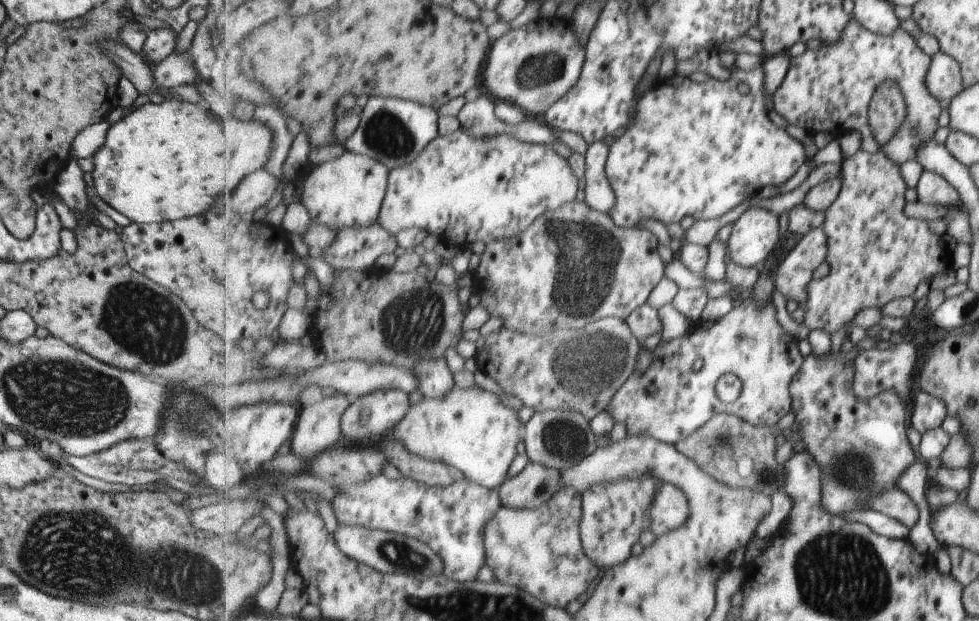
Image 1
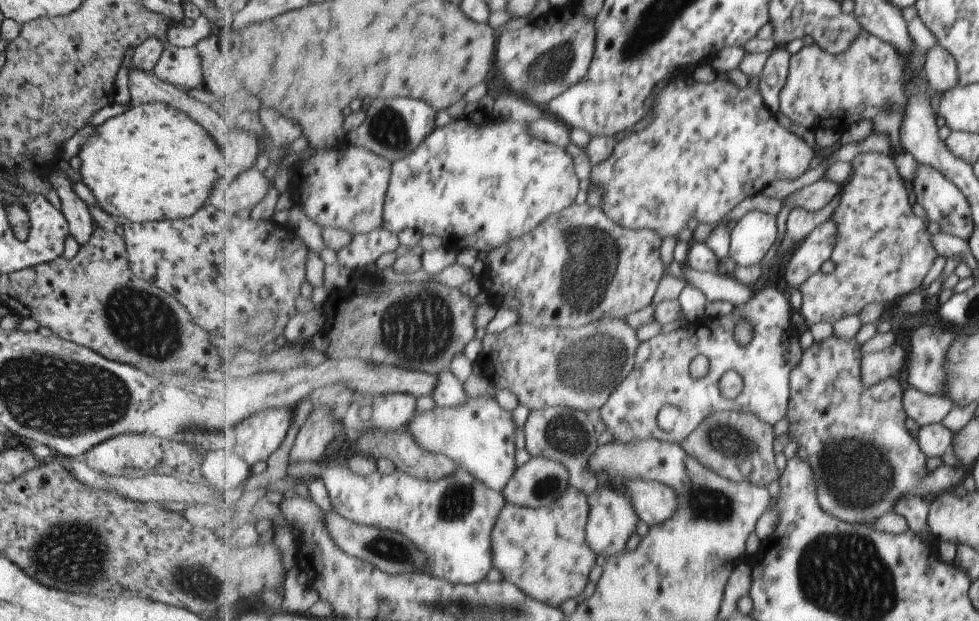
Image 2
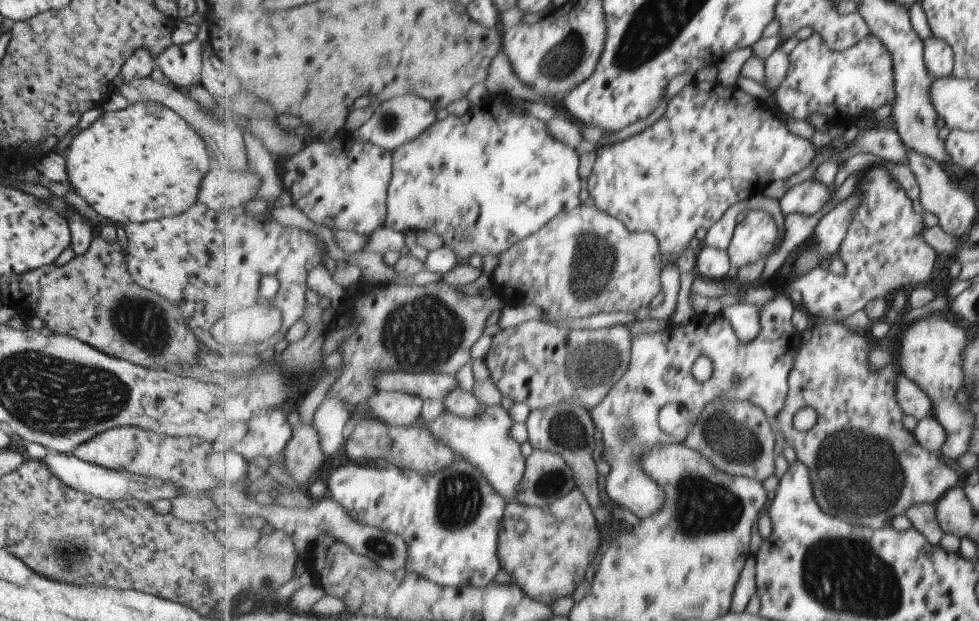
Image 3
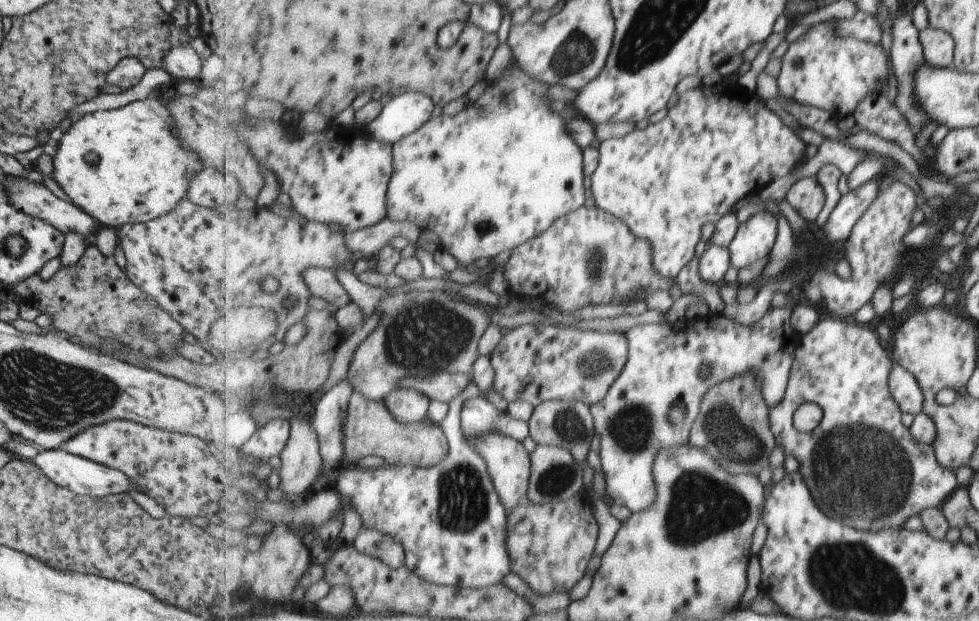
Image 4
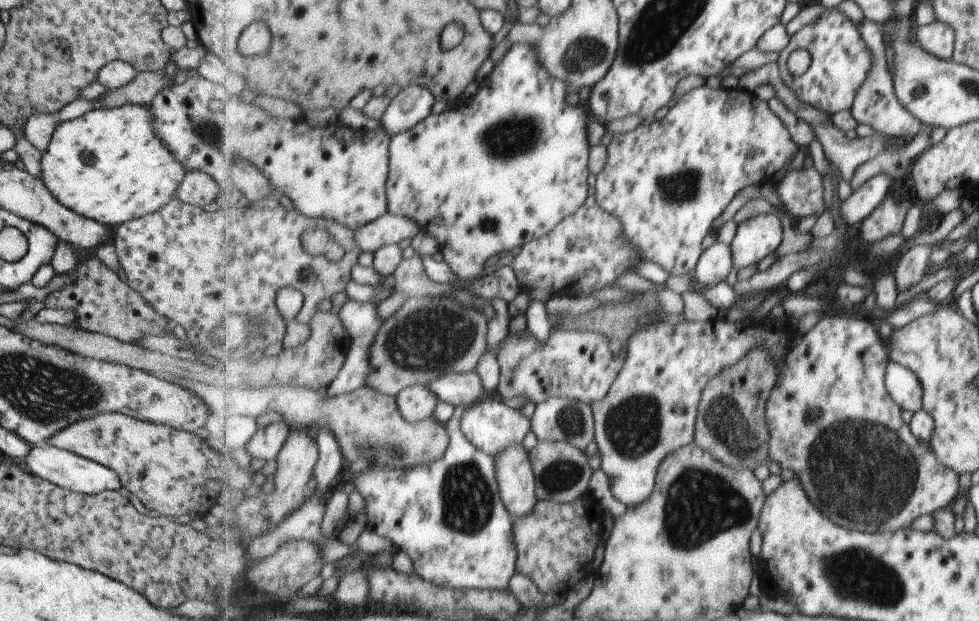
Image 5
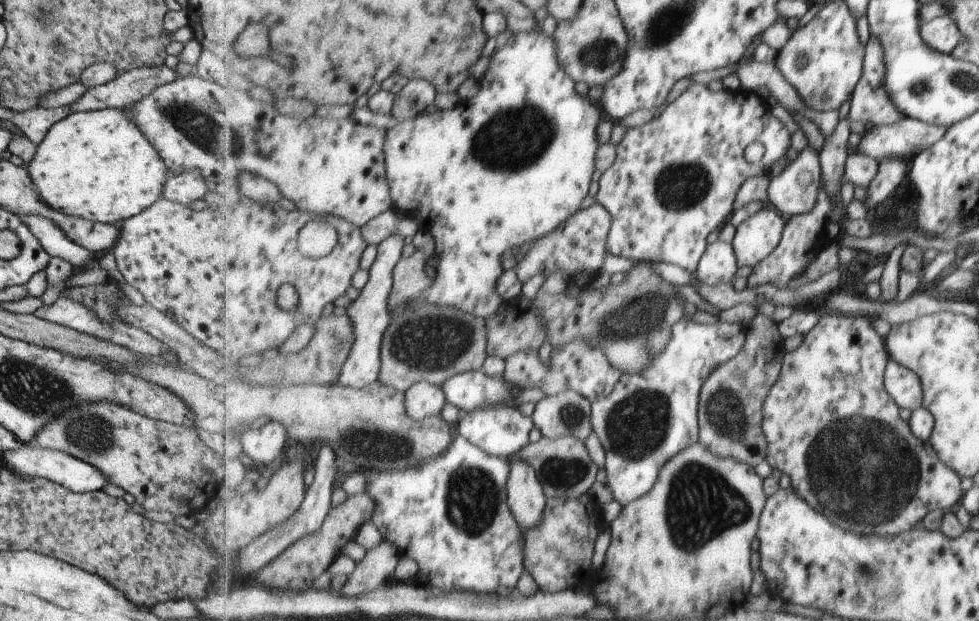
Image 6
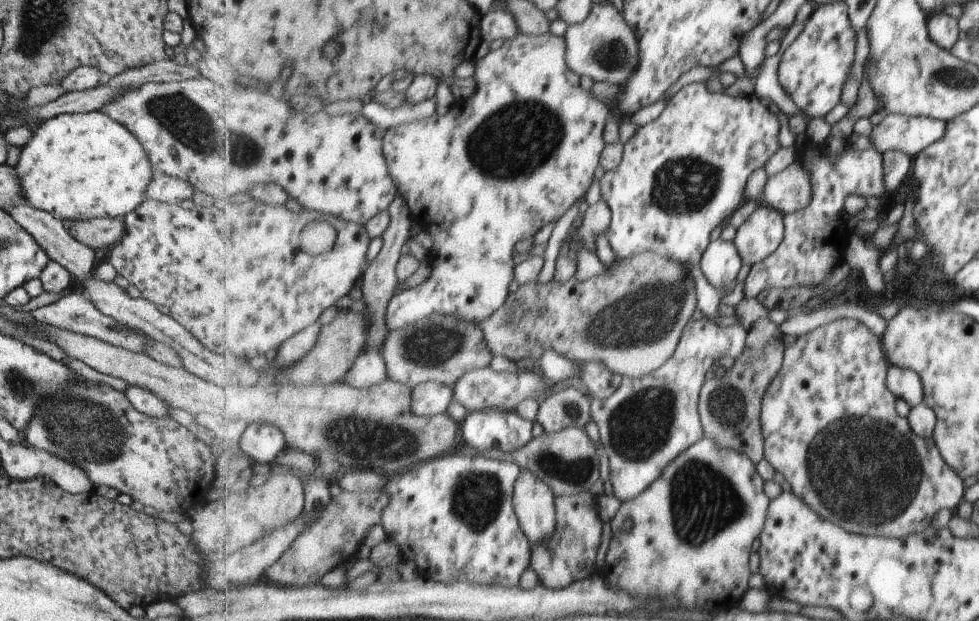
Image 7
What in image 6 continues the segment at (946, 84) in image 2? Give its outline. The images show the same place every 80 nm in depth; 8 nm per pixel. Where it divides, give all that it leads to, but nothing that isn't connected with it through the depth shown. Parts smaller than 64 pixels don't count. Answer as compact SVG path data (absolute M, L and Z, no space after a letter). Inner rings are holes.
M948 15L922 22L920 33L921 39L930 48L947 55L950 55L961 39L957 24Z

